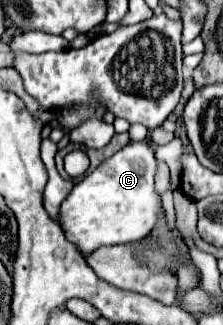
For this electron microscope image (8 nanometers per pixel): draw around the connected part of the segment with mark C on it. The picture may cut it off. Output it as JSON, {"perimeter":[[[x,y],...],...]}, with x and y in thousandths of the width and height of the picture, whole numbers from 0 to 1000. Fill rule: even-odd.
{"perimeter":[[[655,434],[583,440],[332,569],[269,637],[269,692],[368,785],[457,754],[529,754],[646,735],[700,692],[726,612],[691,582],[709,502]]]}

